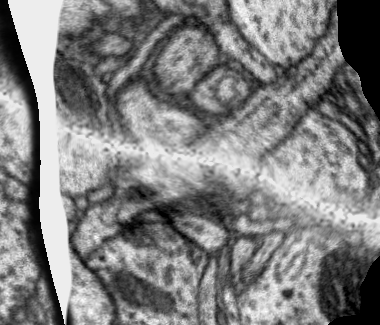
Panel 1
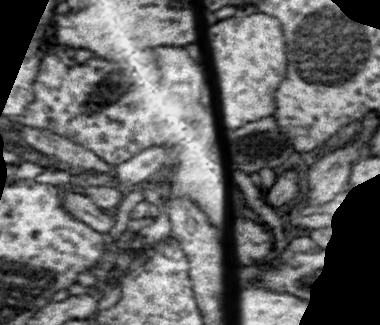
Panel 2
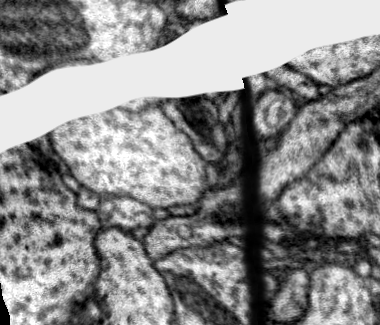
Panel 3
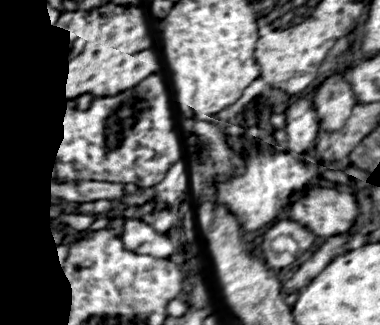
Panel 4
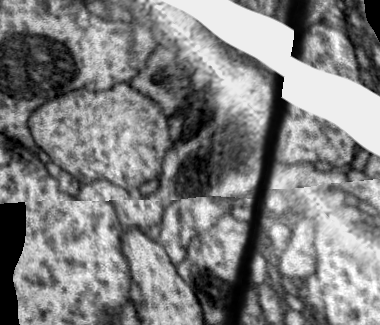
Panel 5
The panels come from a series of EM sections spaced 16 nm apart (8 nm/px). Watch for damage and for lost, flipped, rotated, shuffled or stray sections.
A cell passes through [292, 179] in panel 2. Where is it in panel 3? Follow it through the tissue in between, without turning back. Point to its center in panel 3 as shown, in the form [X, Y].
[199, 5]

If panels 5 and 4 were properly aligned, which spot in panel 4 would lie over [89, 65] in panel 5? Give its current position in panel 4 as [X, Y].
[283, 41]

